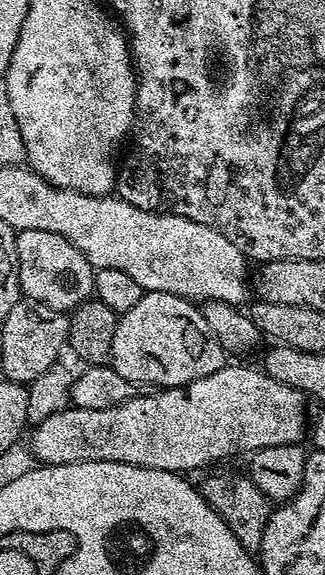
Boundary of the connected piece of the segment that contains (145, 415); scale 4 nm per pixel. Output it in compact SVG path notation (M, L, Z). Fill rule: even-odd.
M226 365L222 369L218 369L214 373L210 373L210 377L198 377L194 381L190 381L181 387L165 387L163 389L149 390L149 395L137 393L132 398L116 404L112 408L106 409L84 409L69 405L64 410L54 412L44 420L37 422L31 428L32 445L30 444L30 452L33 460L37 464L53 467L54 465L70 465L71 463L85 463L86 461L118 461L126 465L138 465L146 469L162 469L163 471L175 471L177 473L189 473L188 471L196 471L199 467L208 467L211 463L216 463L219 459L228 459L231 455L240 455L261 451L267 447L274 445L290 445L291 443L299 444L300 438L306 435L306 419L304 423L304 401L306 395L290 385L283 384L282 381L275 380L261 369L256 367L232 367Z

